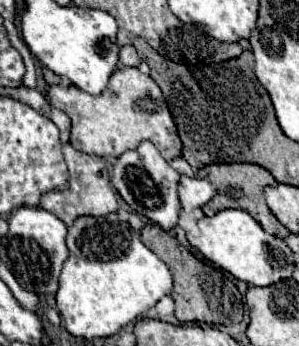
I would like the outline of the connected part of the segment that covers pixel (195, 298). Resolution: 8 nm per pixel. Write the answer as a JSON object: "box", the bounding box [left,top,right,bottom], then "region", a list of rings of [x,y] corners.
{"box":[141,224,229,324],"region":[[[147,224],[141,230],[141,242],[153,250],[171,270],[173,274],[173,290],[171,298],[175,300],[175,316],[179,322],[205,322],[205,324],[229,324],[229,318],[221,306],[221,288],[205,288],[205,264],[195,258],[185,246],[179,244],[169,232],[159,228],[157,224]]]}

